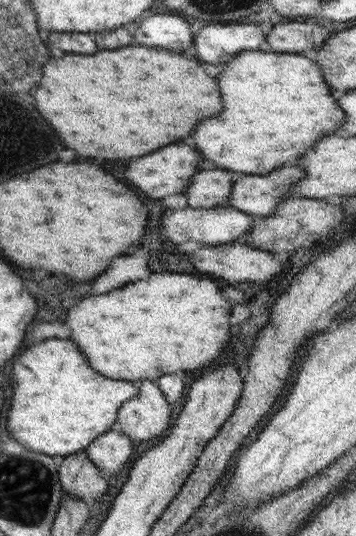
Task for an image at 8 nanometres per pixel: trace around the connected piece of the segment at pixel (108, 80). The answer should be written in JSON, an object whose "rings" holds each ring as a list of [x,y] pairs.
{"rings":[[[143,46],[101,50],[93,56],[67,54],[63,58],[51,58],[41,68],[41,80],[31,92],[37,112],[55,130],[65,148],[75,150],[79,156],[99,156],[107,160],[145,156],[167,144],[179,142],[191,134],[199,120],[223,110],[215,78],[207,76],[197,60],[189,60],[177,52]]]}

